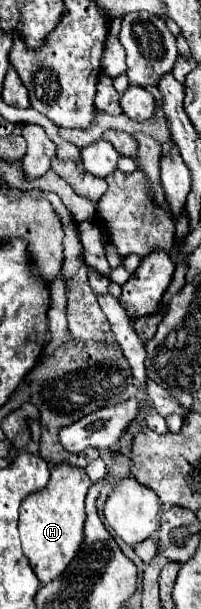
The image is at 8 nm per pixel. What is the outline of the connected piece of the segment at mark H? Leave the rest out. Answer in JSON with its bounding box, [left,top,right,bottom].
[20,463,92,583]

